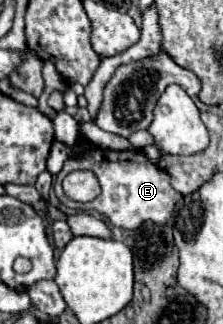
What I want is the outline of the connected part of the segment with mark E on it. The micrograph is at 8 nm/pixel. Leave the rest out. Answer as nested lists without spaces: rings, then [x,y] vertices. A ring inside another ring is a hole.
[[[91,149],[83,159],[67,159],[63,171],[55,177],[53,189],[57,199],[71,209],[95,209],[103,215],[109,217],[109,221],[117,227],[123,229],[137,229],[143,221],[153,221],[159,225],[165,225],[167,219],[171,217],[171,211],[175,209],[177,199],[181,197],[171,185],[169,185],[169,175],[161,171],[159,167],[151,165],[143,153],[139,151],[107,151],[107,149]],[[77,169],[89,169],[97,175],[99,185],[101,185],[101,195],[89,203],[77,203],[77,201],[67,201],[61,181],[65,175]]]

